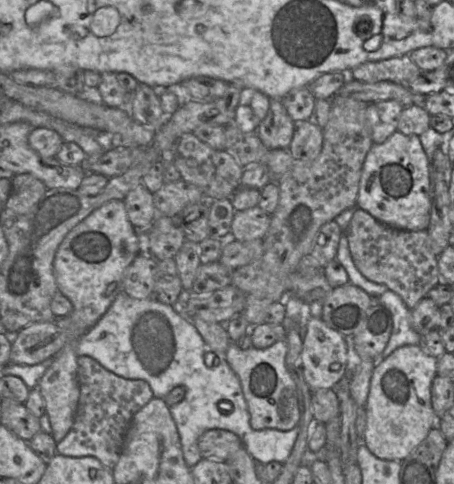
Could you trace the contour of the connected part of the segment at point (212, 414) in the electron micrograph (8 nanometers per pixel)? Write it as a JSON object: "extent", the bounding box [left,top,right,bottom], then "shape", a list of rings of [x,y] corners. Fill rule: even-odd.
{"extent":[75,291,299,468],"shape":[[[120,291],[106,313],[76,341],[75,352],[78,357],[94,358],[103,367],[118,376],[145,380],[150,385],[154,398],[164,399],[174,387],[183,386],[186,390],[184,399],[170,406],[169,409],[179,432],[185,462],[191,468],[202,459],[198,440],[205,431],[210,429],[224,429],[235,433],[242,440],[244,447],[253,459],[263,464],[271,461],[283,464],[292,452],[299,434],[299,424],[288,431],[271,428],[253,429],[250,425],[250,413],[240,380],[227,360],[221,360],[218,365],[208,367],[205,364],[205,354],[212,351],[192,321],[176,312],[173,306],[161,303],[154,297],[135,299],[125,291]],[[221,401],[231,402],[232,411],[221,412],[219,410]]]}

